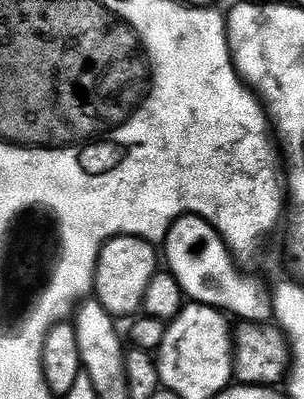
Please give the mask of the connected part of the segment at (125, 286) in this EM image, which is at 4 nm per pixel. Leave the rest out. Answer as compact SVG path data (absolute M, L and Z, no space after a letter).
M120 235L110 239L97 258L97 268L93 278L95 297L110 315L133 317L143 308L143 297L147 297L147 285L159 270L159 251L154 244L134 235Z

